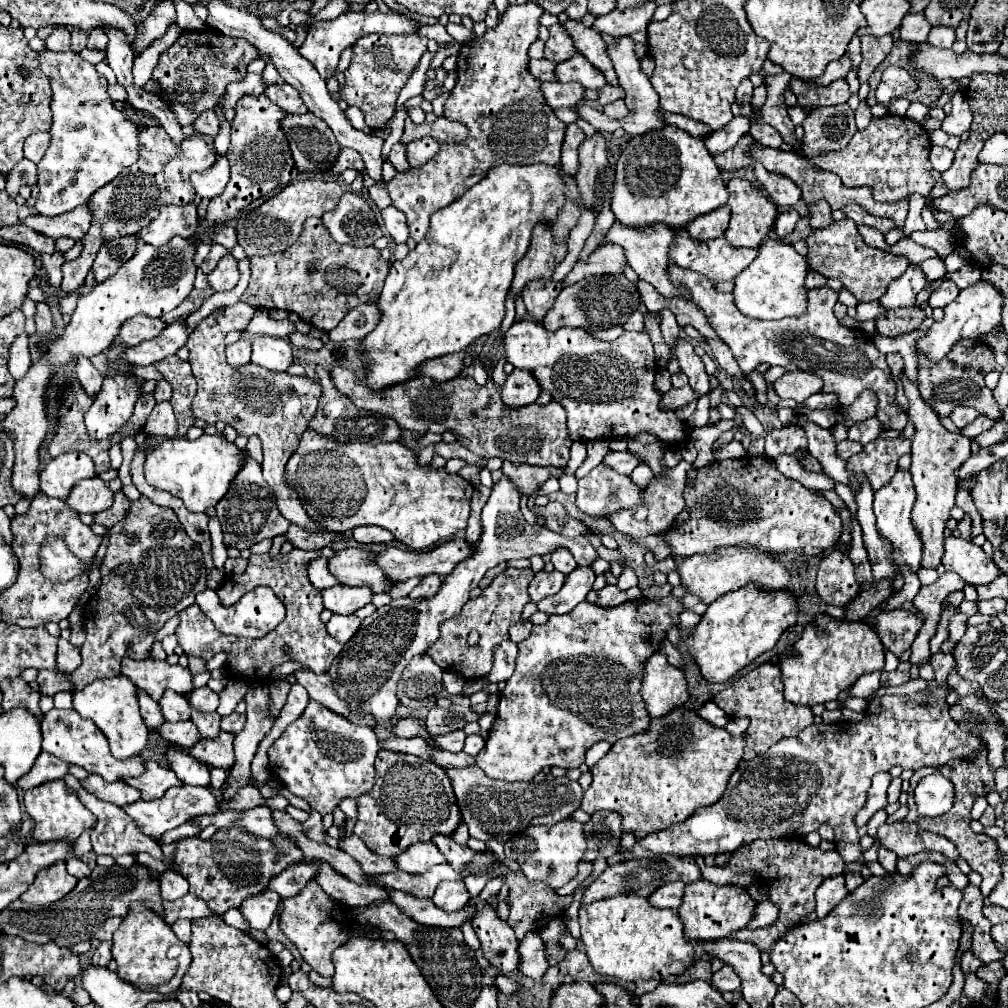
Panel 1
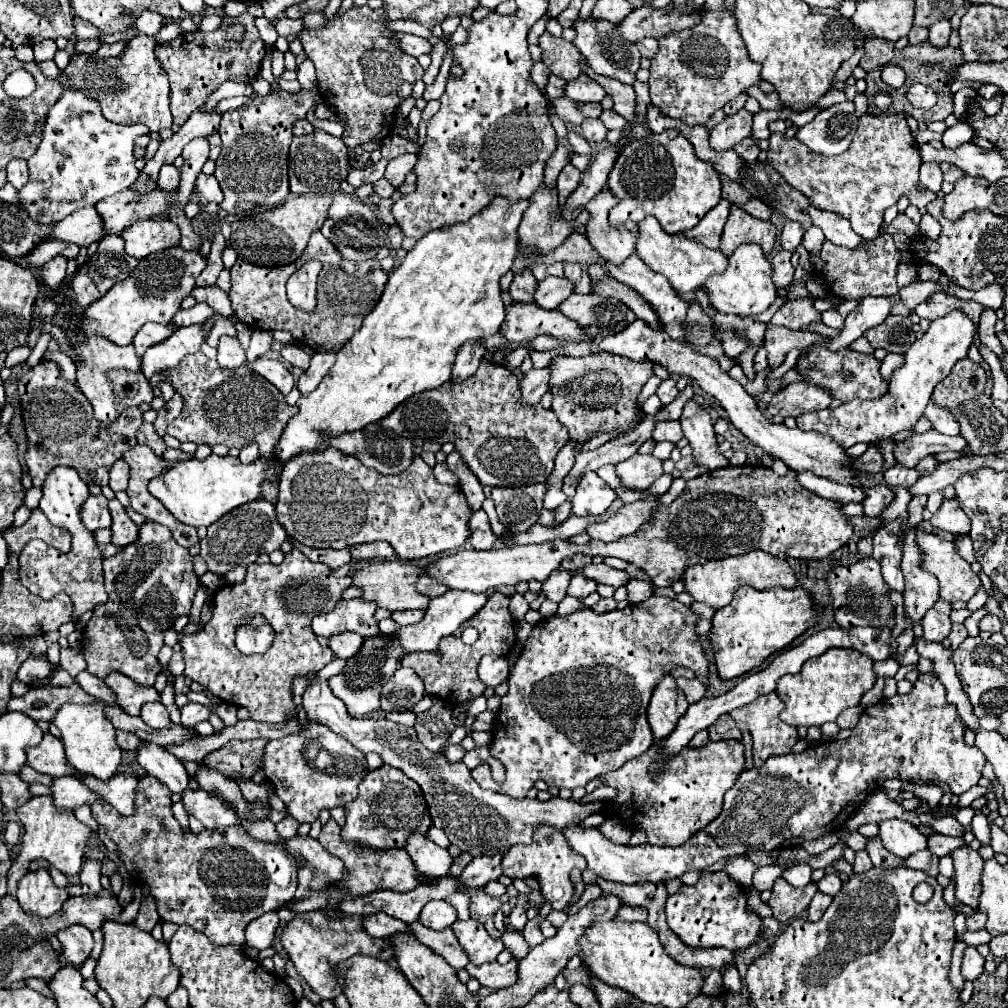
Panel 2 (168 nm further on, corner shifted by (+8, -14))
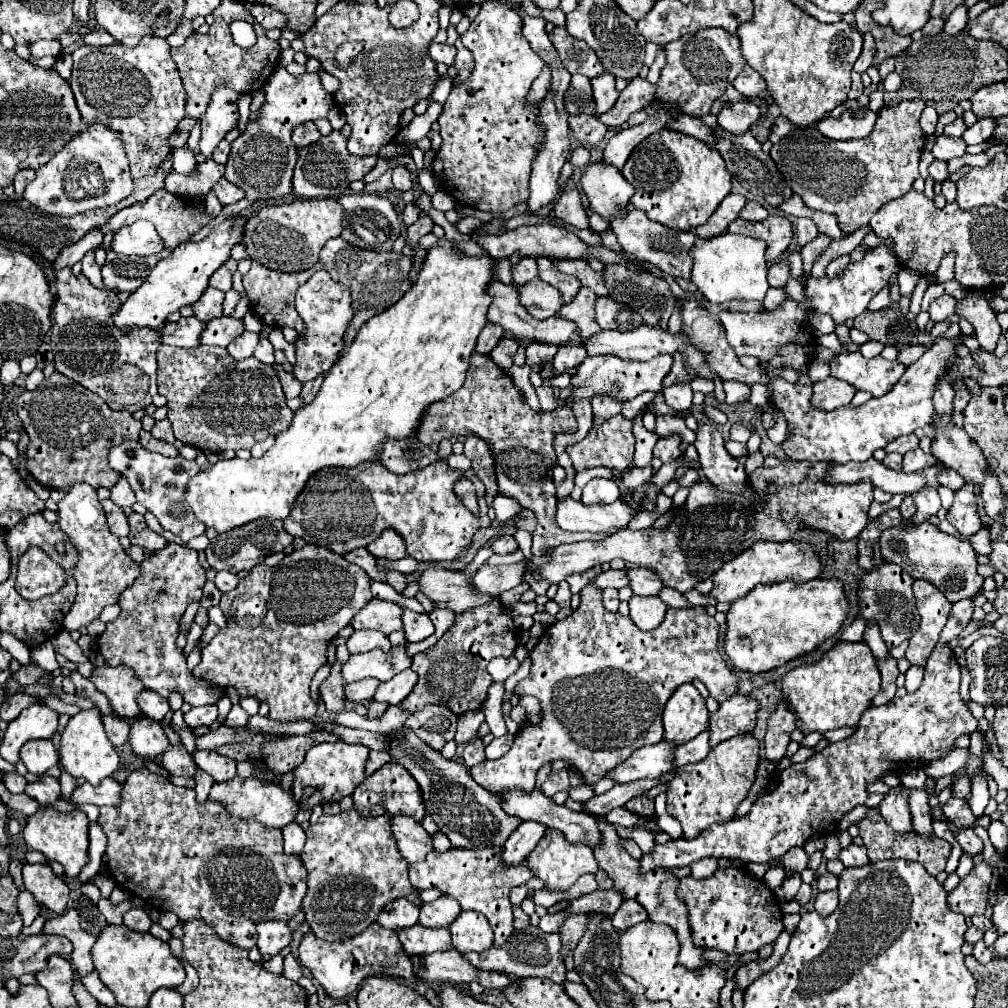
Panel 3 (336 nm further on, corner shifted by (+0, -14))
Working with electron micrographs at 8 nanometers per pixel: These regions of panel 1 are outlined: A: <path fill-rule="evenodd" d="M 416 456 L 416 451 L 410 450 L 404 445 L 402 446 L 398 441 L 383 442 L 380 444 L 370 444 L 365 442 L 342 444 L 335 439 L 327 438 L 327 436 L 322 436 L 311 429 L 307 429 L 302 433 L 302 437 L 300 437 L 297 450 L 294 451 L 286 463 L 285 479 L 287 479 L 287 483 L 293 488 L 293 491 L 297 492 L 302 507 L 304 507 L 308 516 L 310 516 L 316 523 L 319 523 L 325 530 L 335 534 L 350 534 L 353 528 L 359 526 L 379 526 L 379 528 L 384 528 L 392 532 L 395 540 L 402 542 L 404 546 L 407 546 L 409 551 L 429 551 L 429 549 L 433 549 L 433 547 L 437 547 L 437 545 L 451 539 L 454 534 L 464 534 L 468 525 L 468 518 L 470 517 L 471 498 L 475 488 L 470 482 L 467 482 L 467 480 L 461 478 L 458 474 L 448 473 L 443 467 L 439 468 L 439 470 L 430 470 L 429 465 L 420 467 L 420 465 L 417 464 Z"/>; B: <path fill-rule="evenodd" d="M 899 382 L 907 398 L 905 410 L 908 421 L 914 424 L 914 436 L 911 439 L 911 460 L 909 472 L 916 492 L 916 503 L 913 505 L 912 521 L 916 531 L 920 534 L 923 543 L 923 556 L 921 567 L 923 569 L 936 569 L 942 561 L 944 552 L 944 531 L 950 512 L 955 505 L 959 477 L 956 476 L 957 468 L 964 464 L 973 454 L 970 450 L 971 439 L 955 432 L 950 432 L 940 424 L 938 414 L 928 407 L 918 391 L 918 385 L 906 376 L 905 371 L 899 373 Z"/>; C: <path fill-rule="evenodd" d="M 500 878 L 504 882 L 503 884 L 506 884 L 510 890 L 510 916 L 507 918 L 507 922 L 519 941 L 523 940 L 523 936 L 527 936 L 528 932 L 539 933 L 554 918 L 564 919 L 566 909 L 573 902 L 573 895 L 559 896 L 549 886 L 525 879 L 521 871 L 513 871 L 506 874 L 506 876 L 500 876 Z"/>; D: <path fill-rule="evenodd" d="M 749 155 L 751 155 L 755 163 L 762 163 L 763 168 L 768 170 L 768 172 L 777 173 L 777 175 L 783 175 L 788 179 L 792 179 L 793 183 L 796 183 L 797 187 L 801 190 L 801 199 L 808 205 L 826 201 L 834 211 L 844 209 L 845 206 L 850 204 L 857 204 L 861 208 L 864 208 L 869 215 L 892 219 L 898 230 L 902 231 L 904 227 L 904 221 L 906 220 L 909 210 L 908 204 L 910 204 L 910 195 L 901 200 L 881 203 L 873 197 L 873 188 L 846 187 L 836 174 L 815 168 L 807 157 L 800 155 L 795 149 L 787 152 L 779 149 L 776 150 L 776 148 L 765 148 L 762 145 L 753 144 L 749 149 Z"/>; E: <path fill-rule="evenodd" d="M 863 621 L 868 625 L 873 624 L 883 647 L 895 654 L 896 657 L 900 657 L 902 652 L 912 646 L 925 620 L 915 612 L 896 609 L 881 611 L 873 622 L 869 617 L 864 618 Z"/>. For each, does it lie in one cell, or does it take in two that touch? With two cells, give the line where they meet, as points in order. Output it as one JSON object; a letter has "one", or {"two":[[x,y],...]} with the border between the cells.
{"A":"one","B":"one","C":"one","D":"one","E":"one"}

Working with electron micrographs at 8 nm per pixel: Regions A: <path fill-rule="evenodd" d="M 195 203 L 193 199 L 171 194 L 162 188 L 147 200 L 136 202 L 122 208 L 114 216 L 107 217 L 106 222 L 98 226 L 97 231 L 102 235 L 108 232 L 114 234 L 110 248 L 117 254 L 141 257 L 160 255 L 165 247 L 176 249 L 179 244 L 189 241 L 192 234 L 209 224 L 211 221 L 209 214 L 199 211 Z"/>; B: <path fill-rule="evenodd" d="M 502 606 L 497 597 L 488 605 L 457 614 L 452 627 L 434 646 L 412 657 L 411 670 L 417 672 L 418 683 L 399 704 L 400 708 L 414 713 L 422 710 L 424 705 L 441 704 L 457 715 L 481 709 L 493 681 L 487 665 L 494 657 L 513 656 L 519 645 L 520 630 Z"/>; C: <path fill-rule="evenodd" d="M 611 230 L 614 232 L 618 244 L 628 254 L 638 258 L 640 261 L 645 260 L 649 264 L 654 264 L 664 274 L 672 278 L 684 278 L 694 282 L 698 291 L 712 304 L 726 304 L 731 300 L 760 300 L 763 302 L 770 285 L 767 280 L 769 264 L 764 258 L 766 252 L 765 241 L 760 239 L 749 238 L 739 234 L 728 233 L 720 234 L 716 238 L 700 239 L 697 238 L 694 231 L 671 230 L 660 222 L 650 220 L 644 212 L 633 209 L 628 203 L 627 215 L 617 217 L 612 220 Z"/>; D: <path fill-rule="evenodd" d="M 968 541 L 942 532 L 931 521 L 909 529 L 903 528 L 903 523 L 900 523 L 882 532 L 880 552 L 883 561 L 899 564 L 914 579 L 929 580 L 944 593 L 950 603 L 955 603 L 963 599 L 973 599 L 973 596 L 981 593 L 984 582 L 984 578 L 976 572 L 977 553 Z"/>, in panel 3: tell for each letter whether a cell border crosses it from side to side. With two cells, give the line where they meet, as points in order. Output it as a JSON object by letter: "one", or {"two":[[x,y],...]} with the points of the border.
{"A":{"two":[[114,234],[120,228],[143,219],[155,228],[165,246]]},"B":"one","C":{"two":[[697,238],[690,250],[692,261],[691,279]]},"D":"one"}

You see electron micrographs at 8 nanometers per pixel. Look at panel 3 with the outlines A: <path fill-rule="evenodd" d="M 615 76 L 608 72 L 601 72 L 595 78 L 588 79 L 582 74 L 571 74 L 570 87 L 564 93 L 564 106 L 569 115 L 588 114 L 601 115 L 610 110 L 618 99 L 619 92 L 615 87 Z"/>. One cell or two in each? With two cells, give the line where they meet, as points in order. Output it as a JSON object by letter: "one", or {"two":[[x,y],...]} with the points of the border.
{"A":{"two":[[590,79],[589,83],[595,114]]}}

